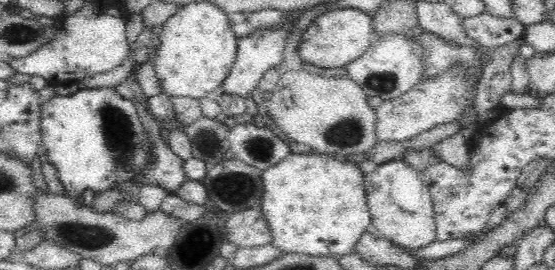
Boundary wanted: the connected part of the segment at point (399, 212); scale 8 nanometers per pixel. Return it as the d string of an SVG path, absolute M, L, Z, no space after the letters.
M401 158L385 161L365 174L364 183L368 209L372 216L372 230L378 236L405 249L418 249L435 240L434 202L427 183L415 167Z

